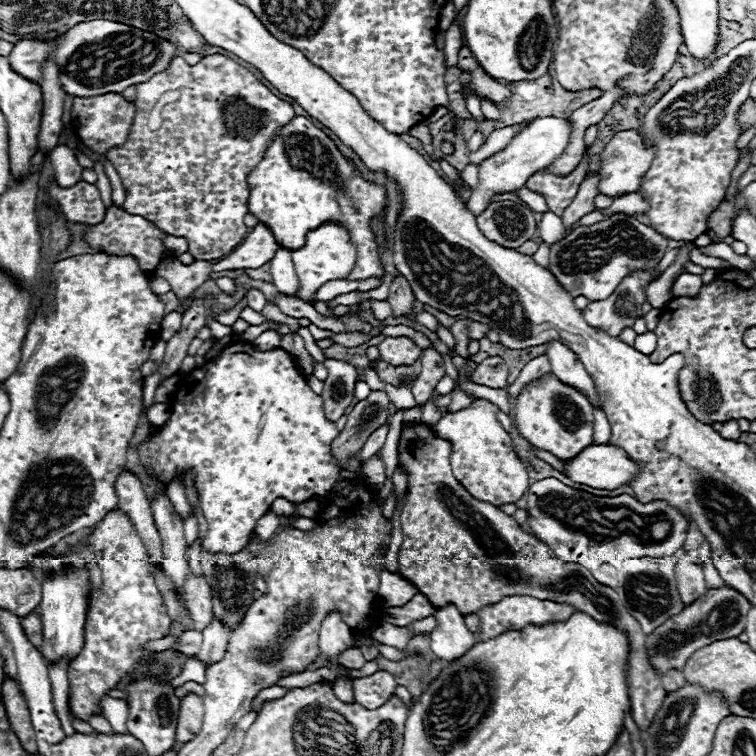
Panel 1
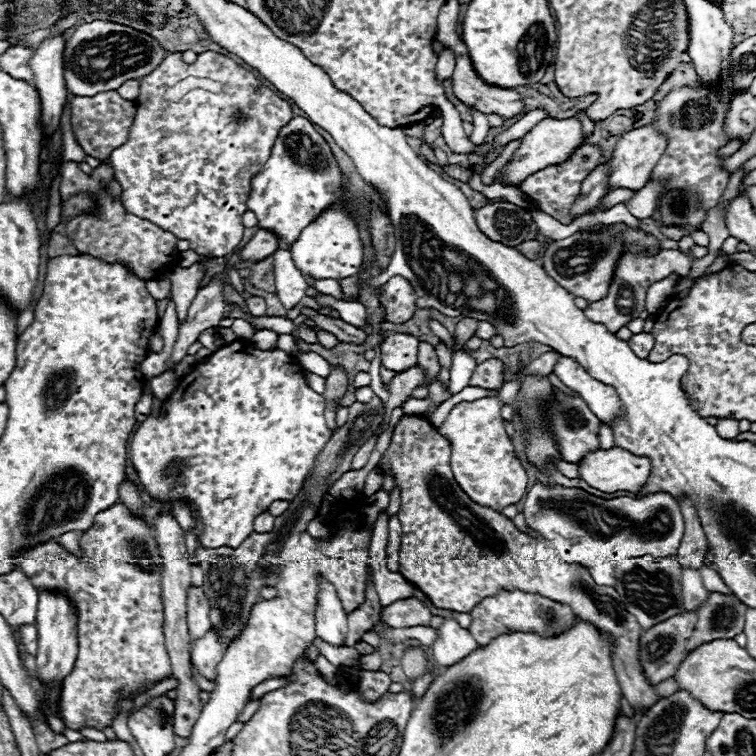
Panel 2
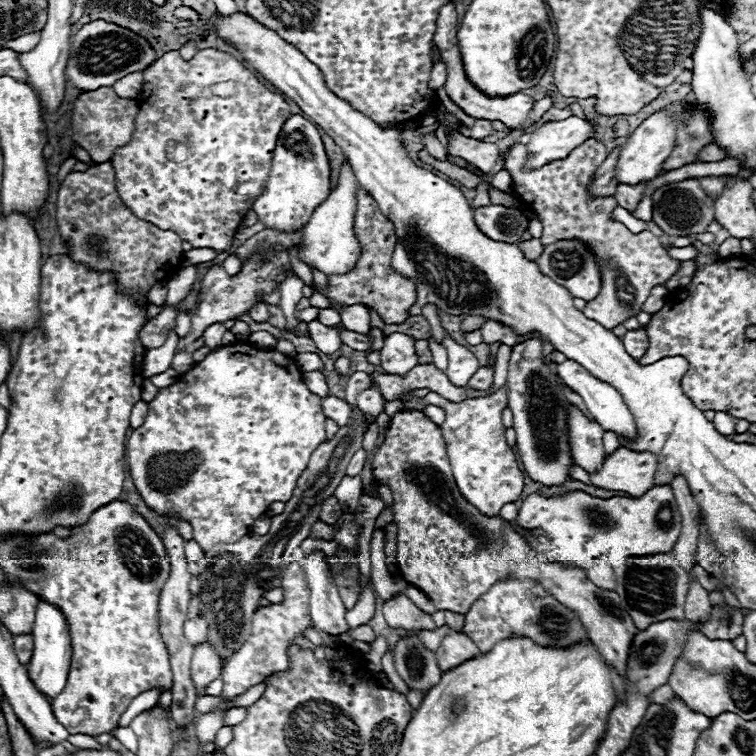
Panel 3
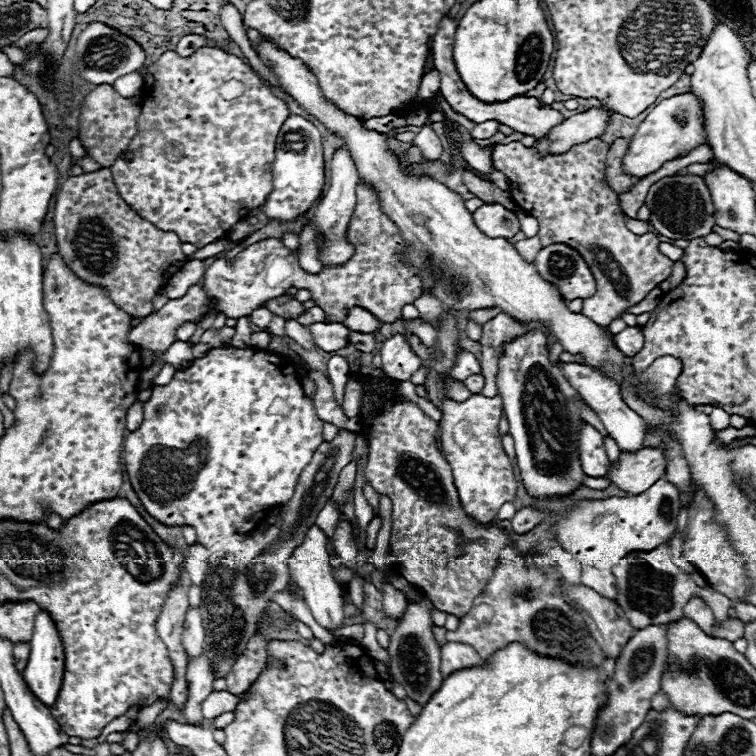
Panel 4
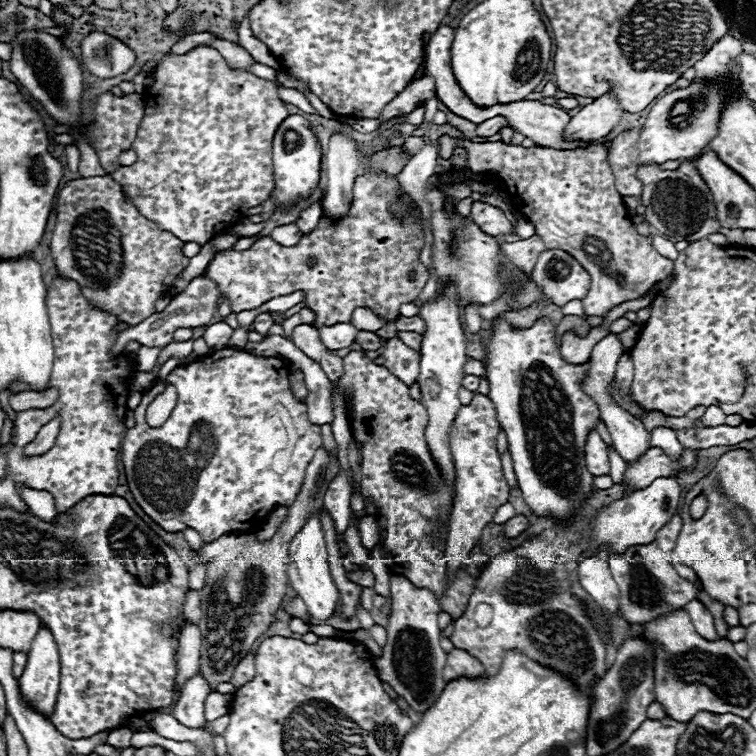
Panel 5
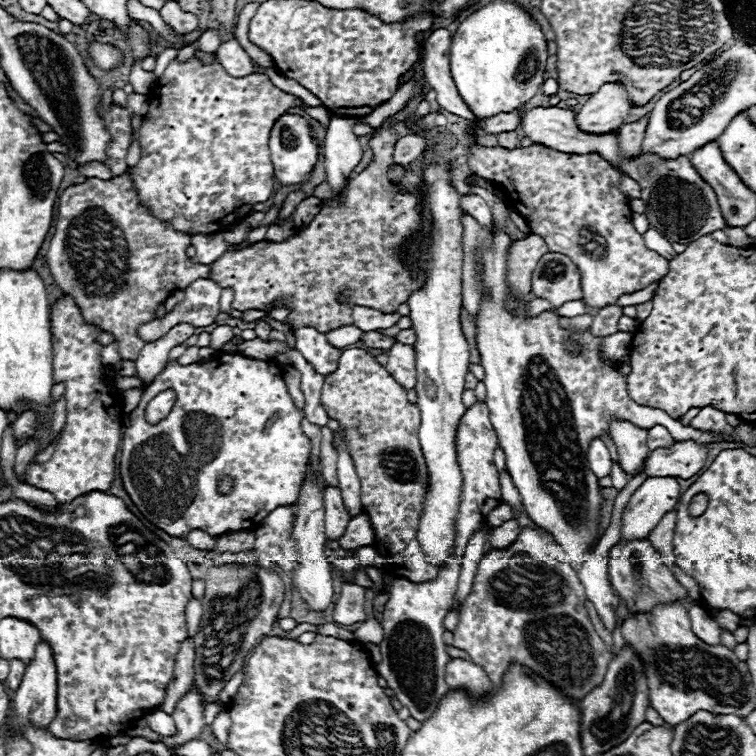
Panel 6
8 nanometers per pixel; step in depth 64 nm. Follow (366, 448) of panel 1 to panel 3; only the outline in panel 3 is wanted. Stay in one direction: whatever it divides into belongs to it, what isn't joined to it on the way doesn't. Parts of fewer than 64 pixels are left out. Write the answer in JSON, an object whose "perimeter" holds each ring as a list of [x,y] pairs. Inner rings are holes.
{"perimeter":[[[360,448],[360,450],[352,456],[352,460],[350,460],[350,464],[348,464],[348,468],[346,468],[346,476],[358,476],[360,470],[362,470],[362,466],[364,466],[364,460],[366,460],[366,452]]]}

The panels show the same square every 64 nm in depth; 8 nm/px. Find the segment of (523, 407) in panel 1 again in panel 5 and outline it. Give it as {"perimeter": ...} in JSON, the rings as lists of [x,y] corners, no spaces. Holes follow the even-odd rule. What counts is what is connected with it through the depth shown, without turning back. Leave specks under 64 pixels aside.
{"perimeter":[[[590,432],[584,454],[586,454],[584,456],[586,458],[586,468],[588,468],[590,474],[604,476],[604,474],[610,472],[610,466],[608,466],[608,446],[602,442],[598,432]]]}

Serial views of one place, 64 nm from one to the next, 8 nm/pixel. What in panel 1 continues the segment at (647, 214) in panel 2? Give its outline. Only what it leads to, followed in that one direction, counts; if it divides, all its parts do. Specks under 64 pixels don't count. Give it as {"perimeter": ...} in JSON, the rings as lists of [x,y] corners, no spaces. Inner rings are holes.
{"perimeter":[[[632,192],[628,196],[618,198],[608,210],[600,210],[604,214],[612,214],[612,212],[626,212],[630,216],[638,216],[638,214],[646,214],[648,210],[648,200],[644,200],[644,196],[640,196],[640,192]]]}

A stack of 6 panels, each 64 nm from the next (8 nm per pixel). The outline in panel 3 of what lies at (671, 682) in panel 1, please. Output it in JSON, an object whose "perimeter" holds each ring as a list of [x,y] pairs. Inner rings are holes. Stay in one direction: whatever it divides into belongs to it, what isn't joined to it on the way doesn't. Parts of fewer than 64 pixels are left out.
{"perimeter":[[[664,684],[664,686],[656,688],[656,690],[650,694],[650,700],[652,700],[654,704],[666,704],[672,696],[674,696],[674,694],[672,694],[670,686],[668,686],[668,684]]]}

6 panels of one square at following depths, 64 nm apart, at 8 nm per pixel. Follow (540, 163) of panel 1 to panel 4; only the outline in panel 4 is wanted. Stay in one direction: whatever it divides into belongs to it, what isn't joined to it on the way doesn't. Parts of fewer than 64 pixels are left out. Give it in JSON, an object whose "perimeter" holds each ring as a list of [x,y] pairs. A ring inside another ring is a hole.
{"perimeter":[[[604,106],[588,108],[586,112],[574,114],[566,118],[560,126],[552,128],[548,140],[536,142],[536,150],[540,150],[542,154],[548,154],[548,152],[562,154],[576,144],[600,138],[608,128],[610,118],[612,118],[612,112],[608,112],[608,108]]]}

